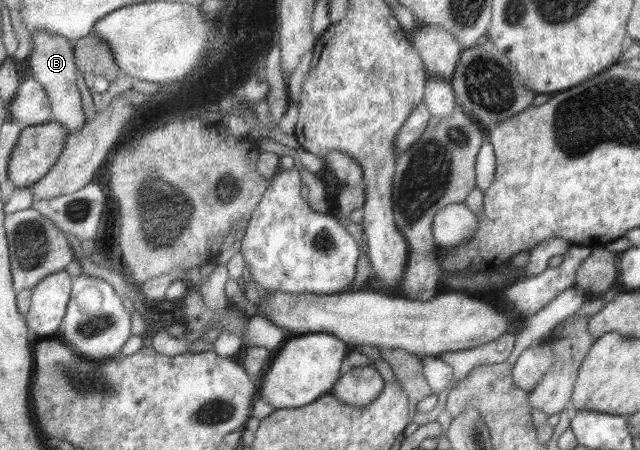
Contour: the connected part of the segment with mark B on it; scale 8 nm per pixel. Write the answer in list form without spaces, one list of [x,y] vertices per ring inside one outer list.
[[[38,31],[33,33],[33,54],[31,68],[34,76],[44,83],[52,98],[56,121],[68,126],[70,133],[82,130],[88,124],[82,92],[78,88],[77,46],[78,40],[58,36],[54,32]]]

